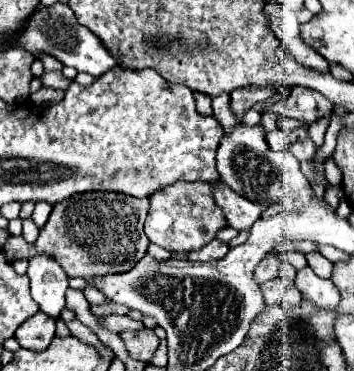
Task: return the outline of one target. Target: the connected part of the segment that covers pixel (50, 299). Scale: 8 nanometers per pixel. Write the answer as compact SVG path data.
M33 256L29 258L27 276L31 280L31 296L39 304L39 308L57 318L65 308L65 292L69 288L69 276L65 270L49 256Z

